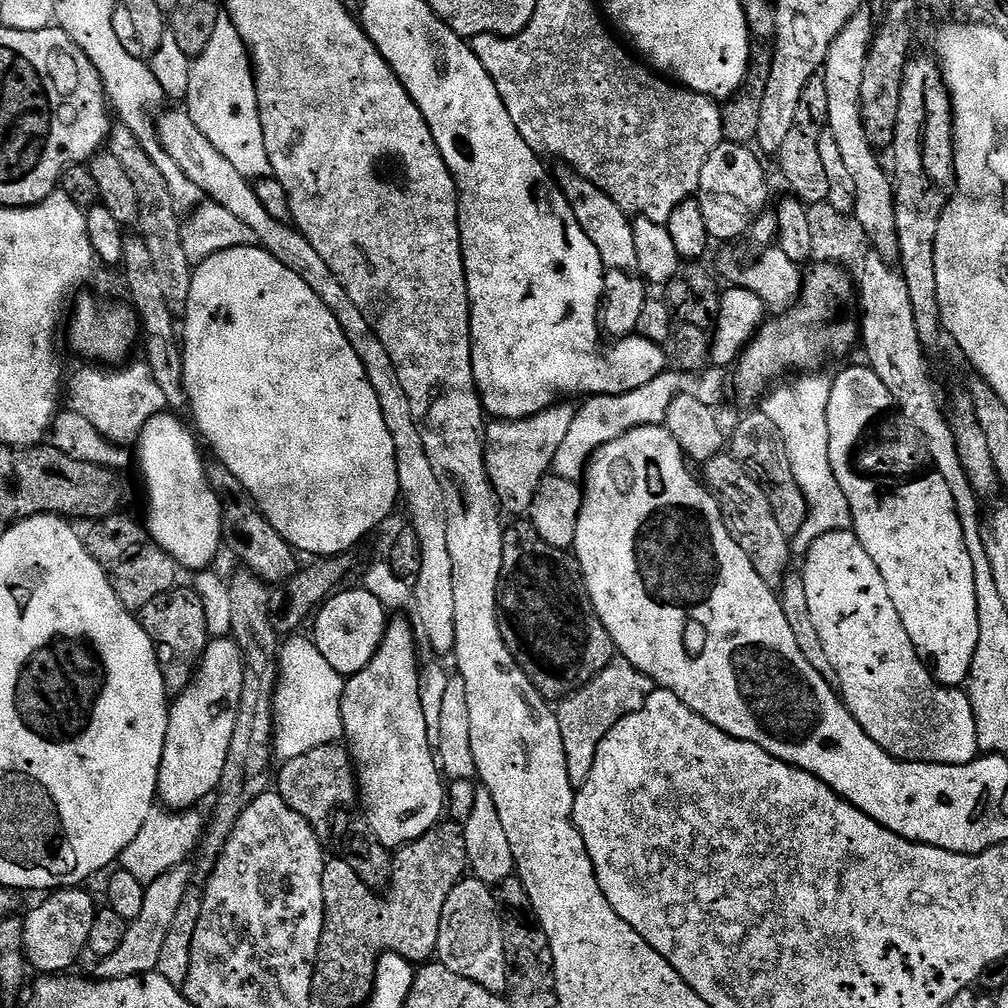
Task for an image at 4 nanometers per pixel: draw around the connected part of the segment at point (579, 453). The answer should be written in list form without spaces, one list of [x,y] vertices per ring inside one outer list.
[[[709,366],[703,372],[697,373],[666,370],[658,374],[658,378],[646,382],[646,386],[629,388],[626,394],[585,399],[581,403],[584,405],[576,408],[576,417],[574,422],[570,422],[570,431],[567,432],[562,446],[558,446],[552,472],[567,480],[579,481],[587,469],[588,461],[599,448],[606,446],[606,442],[614,442],[614,438],[624,436],[630,430],[647,424],[663,425],[668,419],[670,402],[674,402],[674,398],[680,395],[698,398],[702,406],[719,409],[728,392],[730,396],[729,369]]]

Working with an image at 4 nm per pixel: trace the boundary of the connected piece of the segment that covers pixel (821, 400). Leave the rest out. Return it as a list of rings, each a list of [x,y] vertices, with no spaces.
[[[813,370],[785,379],[777,383],[762,400],[766,418],[770,418],[770,422],[782,430],[782,442],[786,442],[794,482],[798,482],[808,507],[802,530],[798,530],[798,534],[790,540],[792,554],[796,558],[807,556],[810,546],[814,546],[822,534],[843,532],[852,527],[850,502],[846,502],[846,494],[842,494],[842,486],[838,486],[838,478],[834,478],[834,469],[830,466],[830,426],[826,426],[826,410],[830,410],[833,377],[822,371]]]

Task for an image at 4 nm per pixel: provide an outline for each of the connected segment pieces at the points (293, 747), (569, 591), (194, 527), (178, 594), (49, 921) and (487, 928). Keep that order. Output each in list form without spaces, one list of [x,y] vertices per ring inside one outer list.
[[[310,650],[304,656],[304,685],[300,688],[300,716],[275,717],[274,752],[281,761],[298,758],[306,750],[318,746],[335,744],[343,737],[344,719],[342,718],[342,698],[344,697],[345,677],[322,658],[317,650]]]
[[[516,522],[513,528],[512,525],[505,527],[498,607],[502,638],[510,654],[514,654],[526,678],[534,682],[536,689],[549,702],[565,700],[579,688],[585,688],[614,659],[612,639],[584,588],[584,575],[580,573],[579,564],[565,549],[542,542],[538,530],[531,523]]]
[[[161,414],[150,418],[146,426],[142,426],[142,434],[134,445],[134,464],[140,467],[140,476],[144,479],[144,492],[148,495],[148,533],[174,558],[181,569],[194,568],[204,570],[216,555],[222,551],[223,506],[218,496],[211,489],[204,473],[205,457],[200,457],[200,448],[192,437],[192,432],[183,424],[181,417],[176,414]]]
[[[177,586],[166,594],[158,594],[154,602],[146,602],[146,606],[138,613],[138,619],[152,639],[152,645],[156,647],[162,682],[169,697],[175,698],[182,690],[186,690],[186,686],[194,678],[196,667],[200,665],[200,659],[210,639],[202,601],[191,587]]]
[[[83,887],[62,888],[53,891],[37,908],[32,908],[28,916],[23,917],[24,921],[24,953],[28,959],[29,969],[35,970],[40,974],[64,974],[80,960],[80,955],[85,955],[90,929],[94,926],[94,918],[98,911],[98,903],[88,892],[83,892]]]
[[[475,878],[459,880],[442,906],[442,922],[438,930],[436,956],[446,970],[454,970],[470,982],[478,982],[486,990],[497,994],[508,991],[508,963],[504,953],[504,920],[492,897],[493,889]]]

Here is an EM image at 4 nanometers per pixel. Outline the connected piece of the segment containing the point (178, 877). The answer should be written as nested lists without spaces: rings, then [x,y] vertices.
[[[185,862],[174,866],[162,878],[150,882],[144,890],[146,902],[142,902],[142,914],[134,918],[126,930],[126,938],[114,954],[103,957],[96,968],[95,975],[101,980],[121,980],[127,976],[145,976],[147,972],[155,972],[158,966],[158,957],[161,947],[165,943],[166,934],[173,925],[173,919],[177,916],[178,906],[185,897],[187,887],[191,885],[193,865]]]

